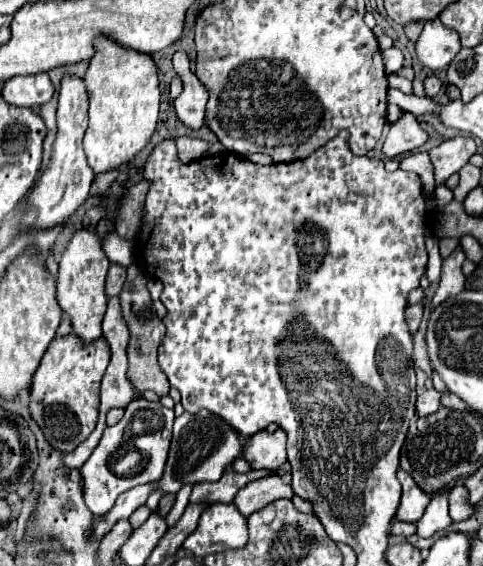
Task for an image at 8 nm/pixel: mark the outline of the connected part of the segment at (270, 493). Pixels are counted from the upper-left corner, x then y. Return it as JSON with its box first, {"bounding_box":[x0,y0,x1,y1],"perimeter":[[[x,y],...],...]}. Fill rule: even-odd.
{"bounding_box":[233,476,295,516],"perimeter":[[[267,476],[253,484],[247,484],[241,492],[237,492],[233,504],[243,516],[249,516],[259,508],[265,508],[265,504],[269,504],[271,500],[293,498],[293,496],[295,496],[293,488],[285,484],[281,476]]]}

